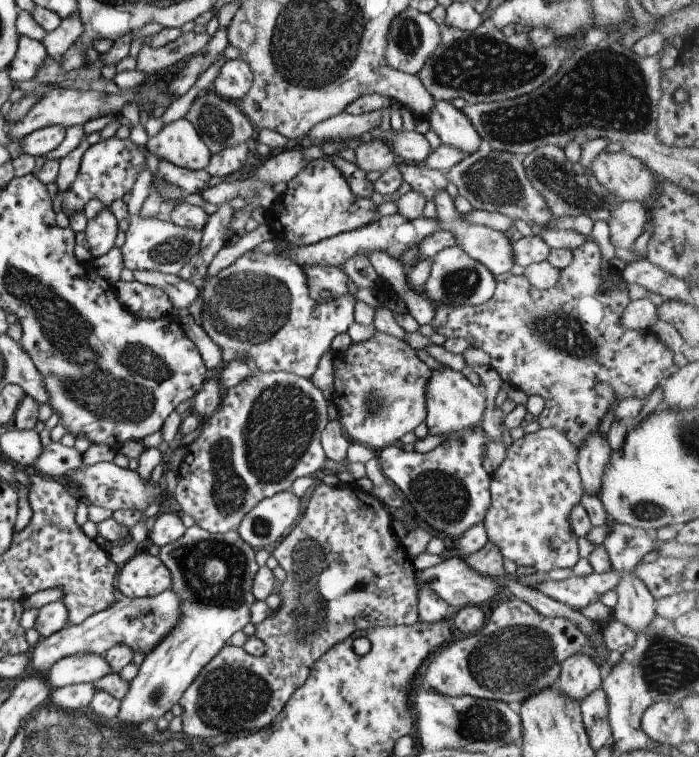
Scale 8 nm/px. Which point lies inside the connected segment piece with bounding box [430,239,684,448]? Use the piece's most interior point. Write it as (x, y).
(567, 343)

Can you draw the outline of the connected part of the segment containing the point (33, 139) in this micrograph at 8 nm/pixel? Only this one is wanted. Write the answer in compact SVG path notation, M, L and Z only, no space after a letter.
M48 125L21 137L20 152L28 156L46 156L62 143L66 128L62 125Z

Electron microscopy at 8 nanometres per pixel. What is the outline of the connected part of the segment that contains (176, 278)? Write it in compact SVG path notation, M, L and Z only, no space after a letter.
M160 271L133 273L136 281L164 290L170 297L174 310L176 308L188 309L199 296L199 288L195 284L190 284L186 278L182 280L179 273L176 275Z

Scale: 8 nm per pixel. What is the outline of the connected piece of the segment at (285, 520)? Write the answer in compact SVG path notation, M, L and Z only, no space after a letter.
M282 491L261 500L240 522L237 528L240 538L255 551L272 547L301 515L300 499L291 491Z

